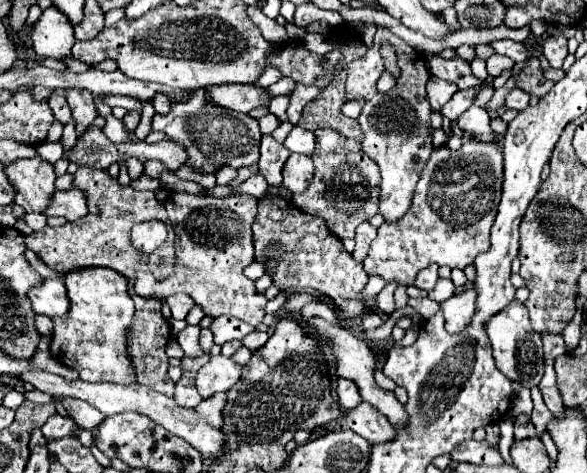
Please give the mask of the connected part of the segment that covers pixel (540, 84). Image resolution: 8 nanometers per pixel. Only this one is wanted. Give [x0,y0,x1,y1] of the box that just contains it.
[517,57,555,97]

